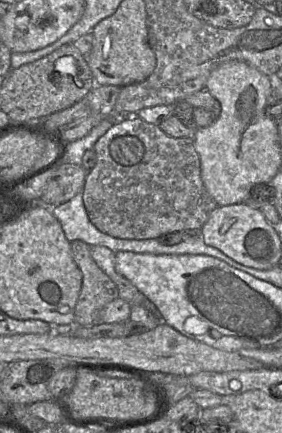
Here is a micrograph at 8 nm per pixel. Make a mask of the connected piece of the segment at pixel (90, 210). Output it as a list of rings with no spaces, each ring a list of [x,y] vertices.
[[[141,118],[116,122],[94,146],[97,162],[86,175],[83,201],[90,221],[102,232],[124,239],[149,239],[201,228],[218,205],[207,192],[193,138],[173,138]]]

